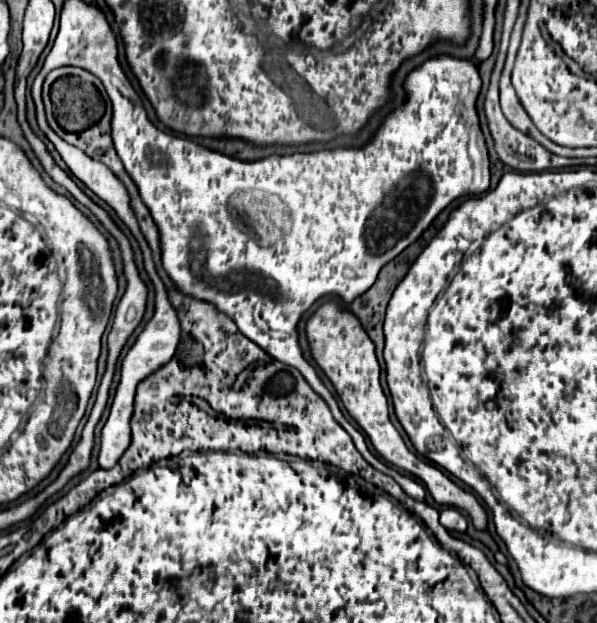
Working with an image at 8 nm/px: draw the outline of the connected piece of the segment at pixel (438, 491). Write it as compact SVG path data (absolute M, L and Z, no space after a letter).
M326 302L308 320L306 334L308 334L308 342L310 342L310 348L312 348L314 360L326 372L326 376L332 380L342 404L348 410L348 414L368 434L368 438L370 438L372 446L376 448L376 452L386 462L390 462L390 464L398 466L400 470L406 470L412 476L416 476L418 480L422 480L424 486L428 488L428 492L432 494L432 498L438 504L450 504L450 506L466 510L472 518L472 524L478 530L484 530L486 528L486 512L478 504L478 500L470 492L466 492L458 484L454 484L440 468L434 468L426 460L420 460L416 454L412 454L406 448L400 432L390 422L388 400L386 400L386 394L380 386L380 364L376 360L376 354L374 354L374 342L362 330L358 318L354 318L354 314L342 310L338 304Z

